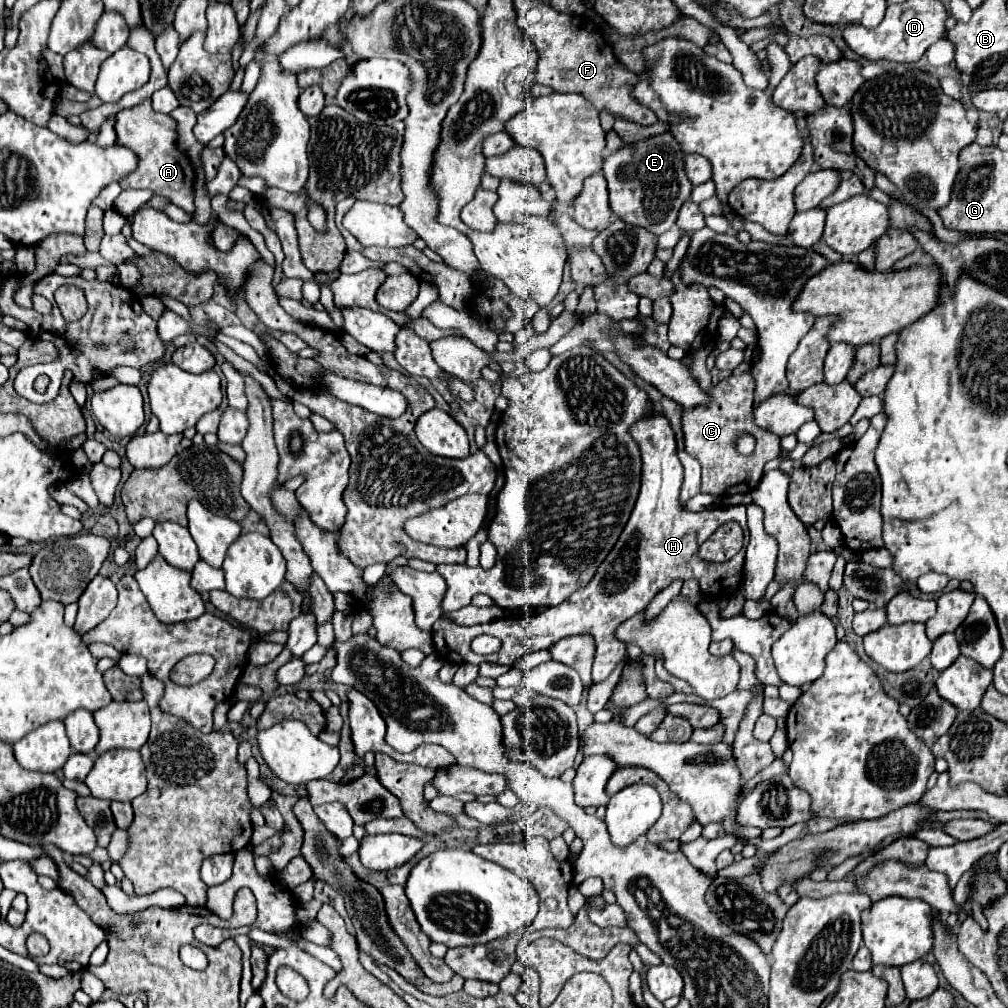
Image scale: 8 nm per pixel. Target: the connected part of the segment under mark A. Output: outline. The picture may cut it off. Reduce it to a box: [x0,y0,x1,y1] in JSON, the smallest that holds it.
[115,99,195,213]

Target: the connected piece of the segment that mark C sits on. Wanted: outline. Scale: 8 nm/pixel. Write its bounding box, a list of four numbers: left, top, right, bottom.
[683,344,779,495]

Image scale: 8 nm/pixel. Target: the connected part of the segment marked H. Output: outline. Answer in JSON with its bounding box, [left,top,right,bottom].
[433,407,749,683]

